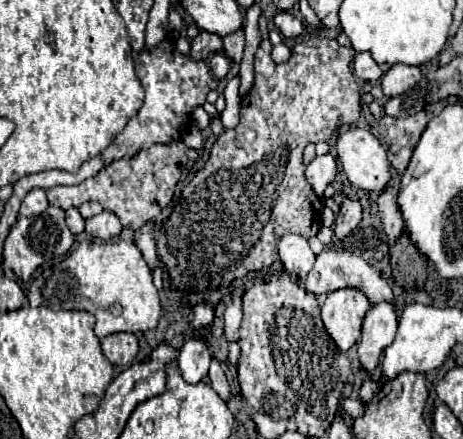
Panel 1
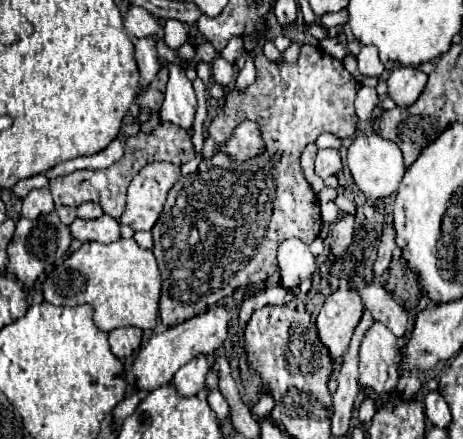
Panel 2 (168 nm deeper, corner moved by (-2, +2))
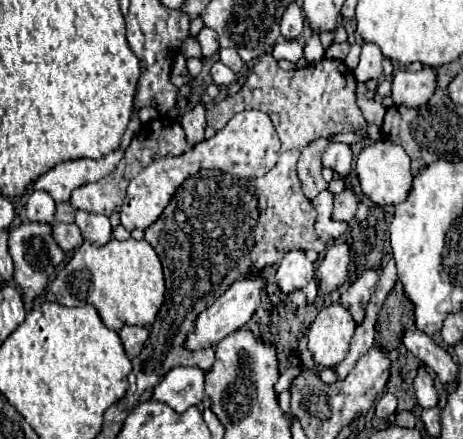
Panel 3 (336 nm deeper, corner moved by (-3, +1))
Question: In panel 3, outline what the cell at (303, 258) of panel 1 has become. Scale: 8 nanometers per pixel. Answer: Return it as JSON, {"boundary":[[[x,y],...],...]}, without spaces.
{"boundary":[[[294,249],[288,251],[278,267],[276,279],[282,293],[292,293],[294,289],[302,289],[314,277],[314,265],[306,259],[304,251]]]}

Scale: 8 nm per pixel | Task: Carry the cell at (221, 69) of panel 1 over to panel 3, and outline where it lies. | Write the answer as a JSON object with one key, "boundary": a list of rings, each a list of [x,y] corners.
{"boundary":[[[216,61],[216,63],[212,65],[210,75],[212,75],[212,79],[214,79],[216,85],[230,85],[230,83],[236,79],[234,71],[232,71],[230,67],[226,67],[224,63],[220,63],[220,61]]]}

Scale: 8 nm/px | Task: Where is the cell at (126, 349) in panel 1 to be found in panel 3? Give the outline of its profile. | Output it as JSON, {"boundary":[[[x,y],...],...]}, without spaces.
{"boundary":[[[124,325],[120,331],[118,331],[120,339],[122,339],[122,345],[124,345],[124,351],[130,359],[138,357],[140,351],[144,349],[144,343],[148,339],[148,329],[146,327],[132,327],[132,325]]]}

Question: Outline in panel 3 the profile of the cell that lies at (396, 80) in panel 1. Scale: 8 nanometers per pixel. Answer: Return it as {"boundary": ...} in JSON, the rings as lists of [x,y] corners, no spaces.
{"boundary":[[[424,67],[420,71],[400,69],[392,79],[392,99],[396,105],[418,107],[424,105],[436,89],[436,71]]]}

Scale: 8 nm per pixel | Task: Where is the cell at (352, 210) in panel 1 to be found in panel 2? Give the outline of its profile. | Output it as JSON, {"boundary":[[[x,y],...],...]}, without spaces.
{"boundary":[[[345,214],[343,218],[339,218],[339,220],[333,224],[333,230],[331,230],[331,236],[329,236],[329,248],[331,248],[331,254],[333,254],[335,258],[343,258],[347,246],[351,244],[353,222],[355,222],[355,216]]]}

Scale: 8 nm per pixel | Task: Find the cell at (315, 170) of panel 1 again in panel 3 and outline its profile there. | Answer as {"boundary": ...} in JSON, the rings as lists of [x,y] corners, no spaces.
{"boundary":[[[330,143],[322,153],[322,167],[332,169],[340,177],[346,177],[350,173],[350,165],[352,165],[352,151],[348,145]]]}

